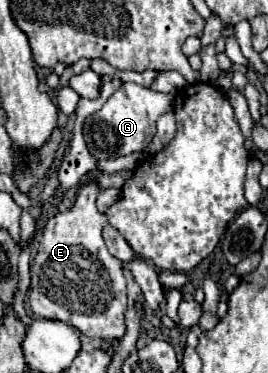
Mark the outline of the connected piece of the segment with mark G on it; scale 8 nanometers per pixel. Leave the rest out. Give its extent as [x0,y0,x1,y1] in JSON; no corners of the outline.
[84,82,172,160]

